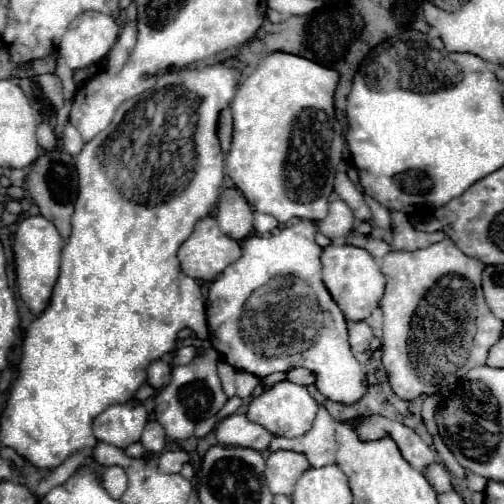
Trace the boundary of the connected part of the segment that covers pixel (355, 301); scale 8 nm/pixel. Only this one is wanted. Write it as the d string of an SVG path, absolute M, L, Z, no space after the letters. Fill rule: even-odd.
M331 244L323 250L321 256L323 262L323 284L331 292L333 300L341 308L347 320L367 320L371 312L379 306L379 300L383 298L385 292L385 276L381 274L375 258L357 246L337 246Z

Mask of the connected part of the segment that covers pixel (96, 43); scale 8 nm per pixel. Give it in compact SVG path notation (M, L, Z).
M83 12L67 28L59 54L71 70L87 68L107 56L119 36L117 22L101 12Z

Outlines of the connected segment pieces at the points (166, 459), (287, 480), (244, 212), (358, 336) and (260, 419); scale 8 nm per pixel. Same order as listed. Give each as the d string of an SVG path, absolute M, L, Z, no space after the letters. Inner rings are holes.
M175 450L175 452L163 452L163 454L159 454L157 460L159 460L159 468L163 472L179 472L189 458L183 458L183 452Z
M279 450L271 452L265 466L265 480L273 494L285 494L291 496L295 482L299 476L309 468L309 462L303 454Z
M227 188L219 200L215 220L225 236L241 242L253 230L253 212L237 188Z
M349 322L349 344L353 352L357 354L367 352L371 340L373 340L373 330L367 322Z
M283 380L283 382L277 382L275 386L271 386L271 388L267 388L261 396L253 398L245 416L253 424L267 428L267 432L271 432L275 436L295 438L295 436L303 436L313 426L315 414L317 414L317 402L311 398L307 388L293 384L289 380Z

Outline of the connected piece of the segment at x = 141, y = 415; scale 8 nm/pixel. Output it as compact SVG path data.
M129 400L125 404L113 404L101 412L93 422L93 434L97 440L127 448L139 442L141 432L147 424L147 410L141 402Z

